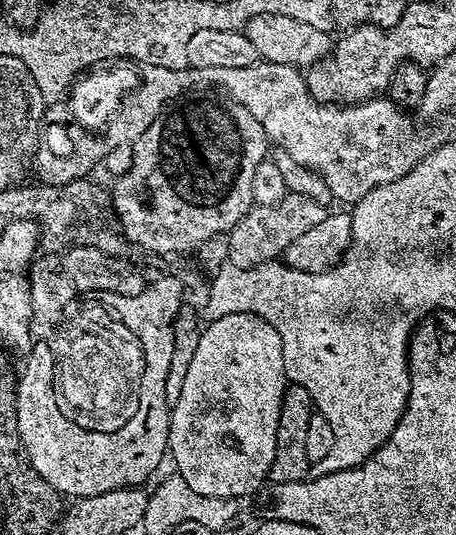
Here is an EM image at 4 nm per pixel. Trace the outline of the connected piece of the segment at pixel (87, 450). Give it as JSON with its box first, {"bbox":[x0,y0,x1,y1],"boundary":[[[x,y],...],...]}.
{"bbox":[16,347,170,499],"boundary":[[[45,347],[37,348],[27,354],[28,366],[22,369],[18,377],[16,387],[16,414],[18,415],[18,431],[22,443],[28,452],[30,463],[50,487],[54,487],[65,498],[79,499],[90,495],[102,495],[106,491],[115,489],[127,489],[140,487],[144,480],[160,465],[160,460],[165,460],[168,453],[168,418],[170,406],[166,399],[166,355],[156,353],[156,363],[152,367],[158,367],[158,371],[152,371],[146,379],[146,388],[142,394],[142,412],[136,420],[132,421],[126,435],[97,436],[94,433],[84,432],[81,428],[69,424],[65,420],[57,405],[54,403],[55,387],[55,357]]]}

